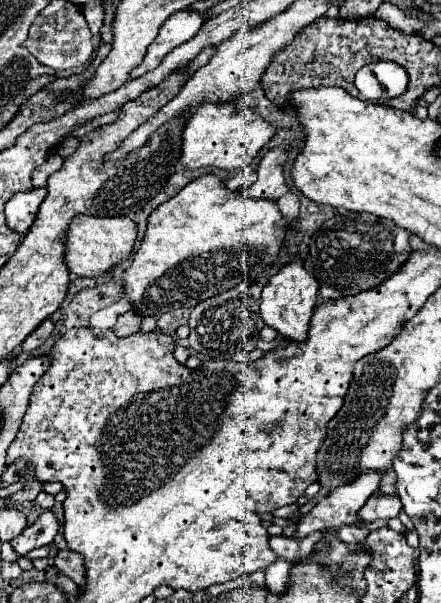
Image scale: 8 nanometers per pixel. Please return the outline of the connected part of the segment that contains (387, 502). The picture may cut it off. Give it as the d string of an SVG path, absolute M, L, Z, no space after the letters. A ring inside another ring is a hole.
M374 492L368 502L362 506L362 510L358 512L362 522L372 522L372 520L390 520L396 518L402 510L402 502L398 498L398 494L382 494L382 492Z

